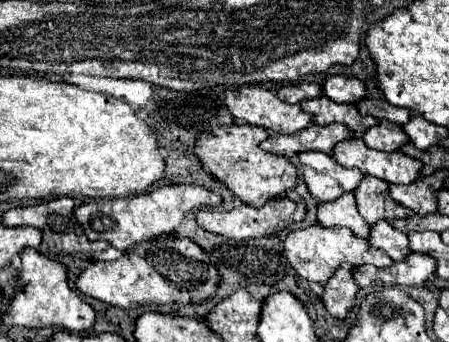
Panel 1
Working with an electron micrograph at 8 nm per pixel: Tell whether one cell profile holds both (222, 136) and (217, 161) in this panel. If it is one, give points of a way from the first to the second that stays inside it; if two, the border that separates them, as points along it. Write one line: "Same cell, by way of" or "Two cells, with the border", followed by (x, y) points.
Same cell, by way of (220, 149)

